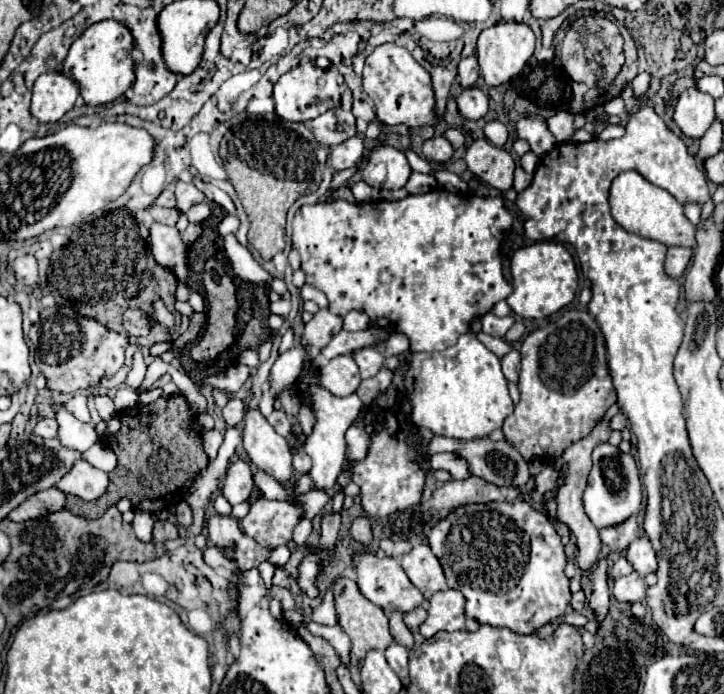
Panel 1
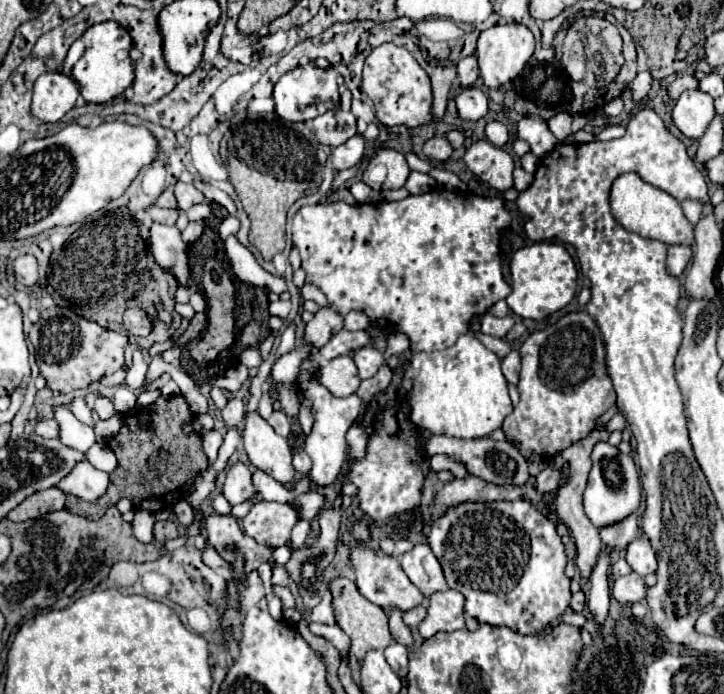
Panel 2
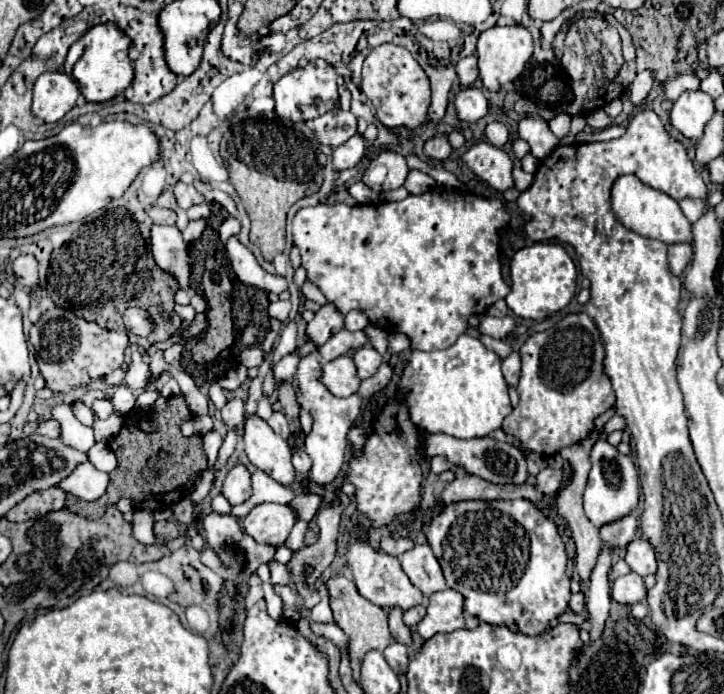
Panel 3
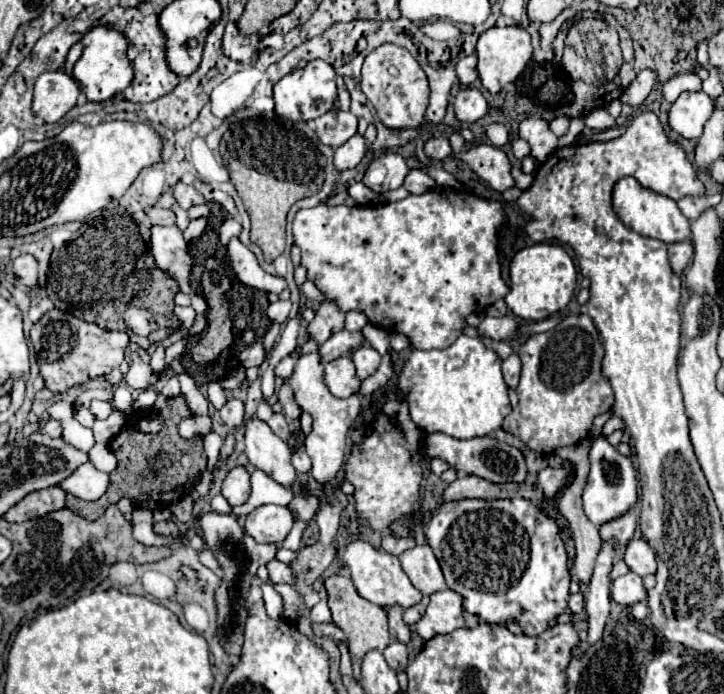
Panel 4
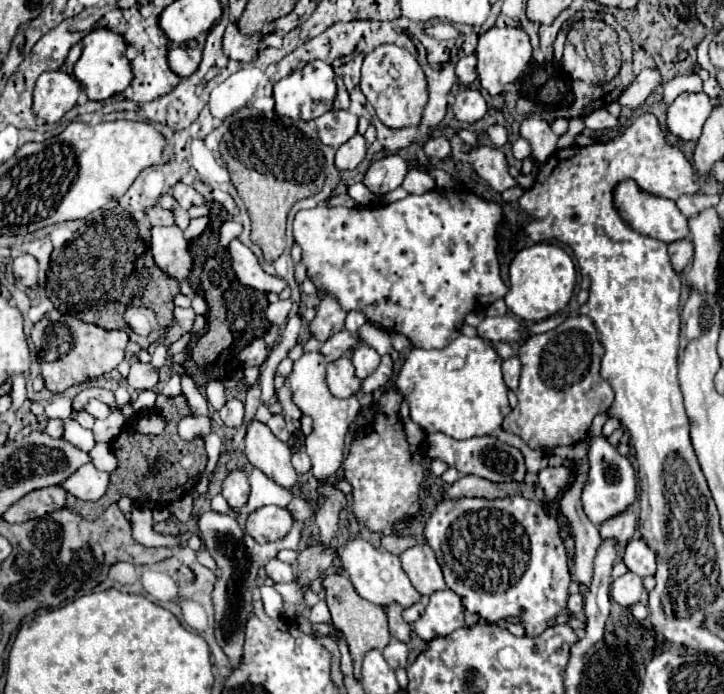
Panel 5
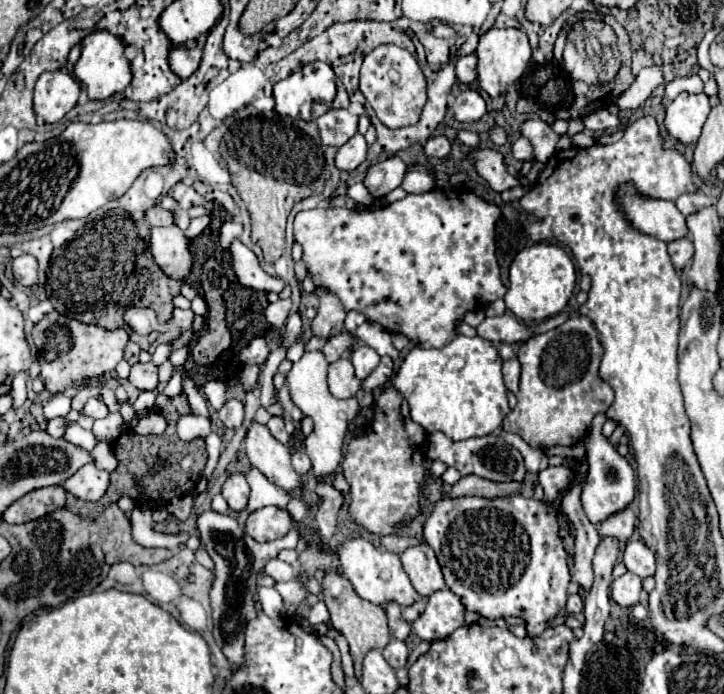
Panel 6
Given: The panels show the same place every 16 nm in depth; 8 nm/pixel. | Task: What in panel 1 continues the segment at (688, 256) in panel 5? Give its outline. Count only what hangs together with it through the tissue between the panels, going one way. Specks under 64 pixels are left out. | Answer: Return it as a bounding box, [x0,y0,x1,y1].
[666,246,692,278]

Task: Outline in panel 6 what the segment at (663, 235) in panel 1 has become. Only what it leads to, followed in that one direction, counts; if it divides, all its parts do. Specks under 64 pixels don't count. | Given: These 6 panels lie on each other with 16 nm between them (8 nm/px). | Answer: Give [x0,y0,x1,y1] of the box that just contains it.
[618,184,688,242]

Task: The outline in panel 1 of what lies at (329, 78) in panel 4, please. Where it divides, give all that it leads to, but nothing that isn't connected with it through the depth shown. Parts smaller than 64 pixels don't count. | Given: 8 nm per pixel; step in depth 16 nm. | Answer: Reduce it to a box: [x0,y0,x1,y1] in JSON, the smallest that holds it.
[274,58,340,122]

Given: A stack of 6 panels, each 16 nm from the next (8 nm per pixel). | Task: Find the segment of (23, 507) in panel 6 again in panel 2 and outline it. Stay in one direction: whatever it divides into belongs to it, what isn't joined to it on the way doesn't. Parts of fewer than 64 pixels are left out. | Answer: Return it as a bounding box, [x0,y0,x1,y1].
[6,488,66,522]

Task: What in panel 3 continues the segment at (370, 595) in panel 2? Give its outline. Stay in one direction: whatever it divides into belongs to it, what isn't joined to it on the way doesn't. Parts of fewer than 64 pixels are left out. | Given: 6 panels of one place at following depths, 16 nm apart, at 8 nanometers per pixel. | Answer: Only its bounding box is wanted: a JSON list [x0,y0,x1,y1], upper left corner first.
[346,540,422,610]

